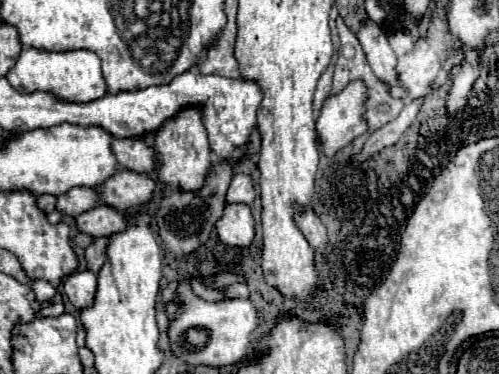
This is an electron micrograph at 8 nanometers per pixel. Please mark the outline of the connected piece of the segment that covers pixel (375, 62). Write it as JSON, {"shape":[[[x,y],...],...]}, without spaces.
{"shape":[[[366,18],[362,28],[356,32],[356,38],[362,44],[362,50],[366,54],[370,68],[374,70],[374,74],[382,82],[392,86],[392,96],[402,98],[406,92],[404,92],[402,86],[396,84],[396,72],[394,72],[396,56],[394,56],[390,44],[388,44],[388,36],[384,34],[384,30],[378,24],[374,24],[372,20]]]}

